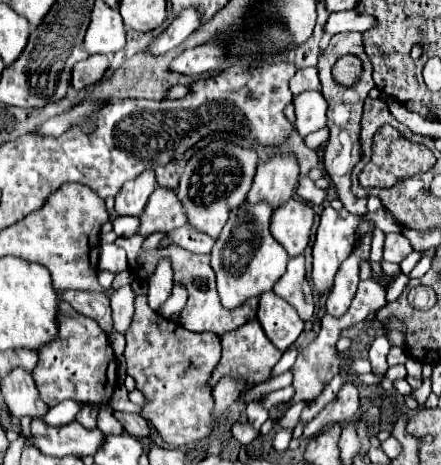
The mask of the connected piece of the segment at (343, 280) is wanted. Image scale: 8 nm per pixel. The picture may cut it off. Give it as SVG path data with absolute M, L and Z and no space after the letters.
M372 233L364 235L362 243L340 265L340 271L336 275L336 281L334 281L334 289L332 289L332 293L328 295L328 301L326 301L326 309L334 317L342 317L348 311L350 301L354 299L356 285L358 285L360 263L370 257L370 239L372 239Z

